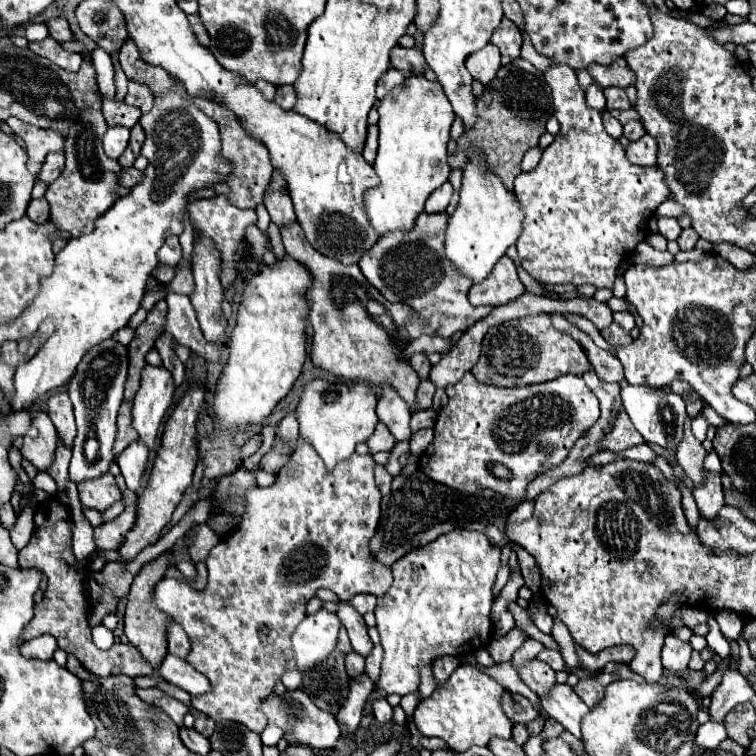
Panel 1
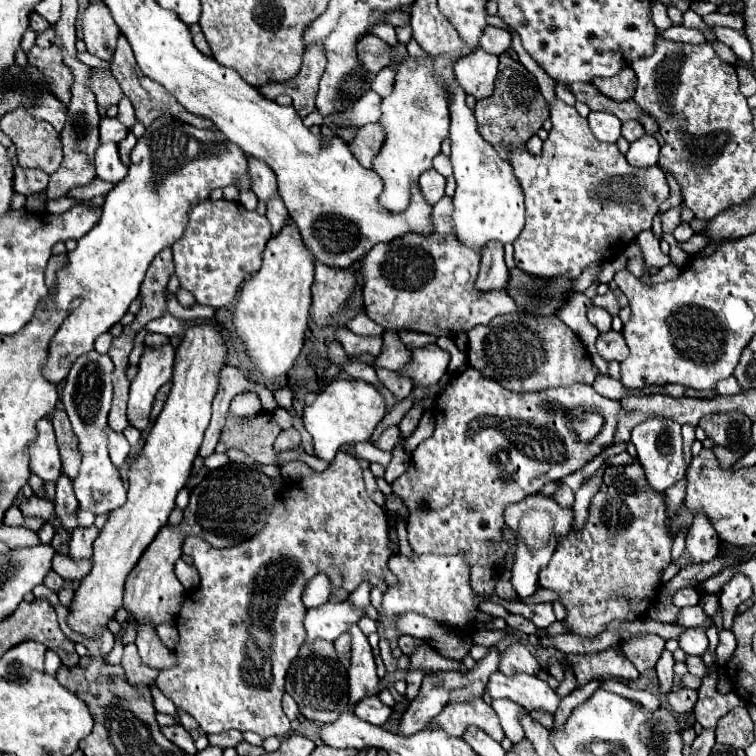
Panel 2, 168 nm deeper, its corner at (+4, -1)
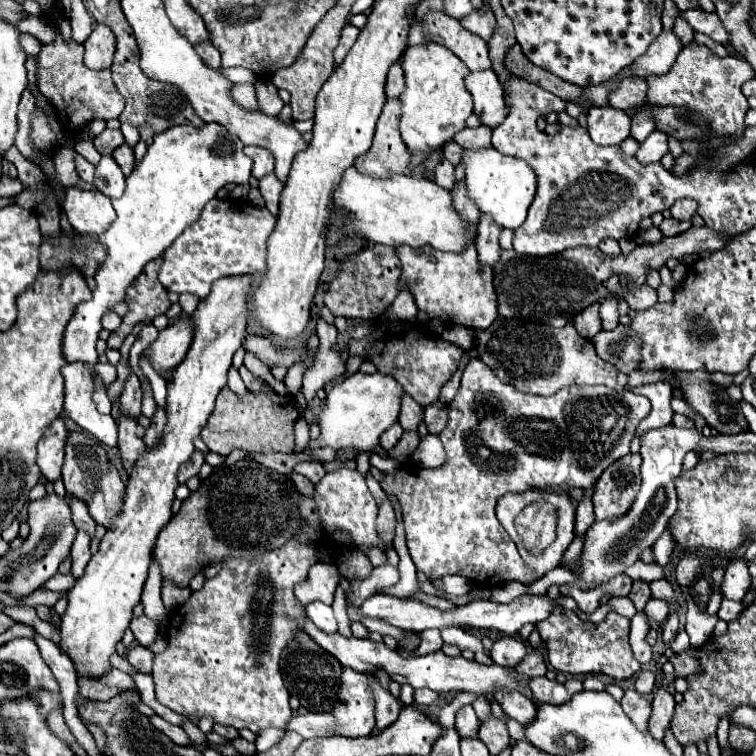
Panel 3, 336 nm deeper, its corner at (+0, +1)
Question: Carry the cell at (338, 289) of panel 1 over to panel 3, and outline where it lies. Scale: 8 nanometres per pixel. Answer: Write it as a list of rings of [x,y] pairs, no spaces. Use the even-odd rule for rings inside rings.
[[[269,174],[269,176],[263,176],[259,180],[259,192],[265,200],[265,206],[267,210],[277,216],[279,212],[279,196],[281,196],[281,190],[283,190],[283,184],[277,180],[275,174]]]

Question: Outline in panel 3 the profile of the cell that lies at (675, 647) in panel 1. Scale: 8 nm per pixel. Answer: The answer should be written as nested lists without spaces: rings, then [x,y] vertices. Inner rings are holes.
[[[663,686],[655,692],[655,700],[653,700],[653,712],[649,718],[649,732],[655,740],[663,742],[665,740],[665,732],[669,728],[669,722],[673,718],[673,710],[675,710],[675,700],[671,696],[671,692],[667,692]]]

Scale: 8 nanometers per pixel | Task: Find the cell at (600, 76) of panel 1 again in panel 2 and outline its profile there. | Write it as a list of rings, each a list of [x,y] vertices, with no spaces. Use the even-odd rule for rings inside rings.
[[[625,66],[623,72],[611,76],[611,78],[595,78],[593,84],[599,88],[601,94],[621,102],[621,100],[629,100],[633,98],[633,92],[635,92],[635,86],[637,86],[637,78],[635,78],[635,72]]]

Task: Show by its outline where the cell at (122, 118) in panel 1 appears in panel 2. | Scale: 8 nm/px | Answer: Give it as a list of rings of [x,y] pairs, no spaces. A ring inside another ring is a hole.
[[[109,116],[101,118],[99,132],[101,132],[99,134],[101,142],[121,142],[129,134],[125,124],[121,124],[117,118],[109,118]]]

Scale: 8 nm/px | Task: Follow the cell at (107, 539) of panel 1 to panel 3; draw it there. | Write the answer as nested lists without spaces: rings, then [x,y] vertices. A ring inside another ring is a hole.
[[[79,530],[73,546],[71,546],[71,574],[75,578],[81,578],[83,576],[83,570],[87,566],[87,562],[91,560],[91,552],[89,552],[89,542],[91,538]]]

